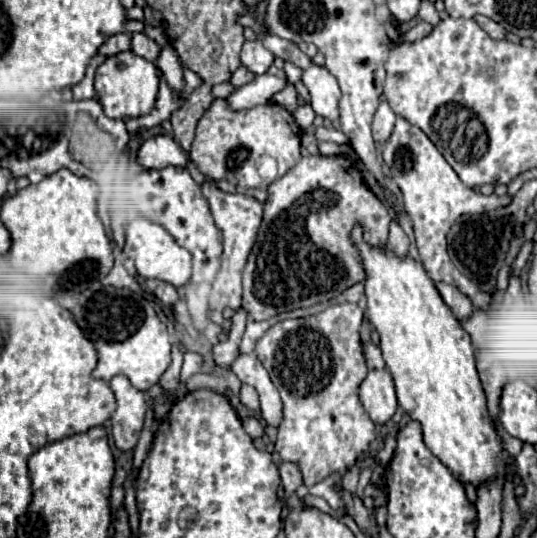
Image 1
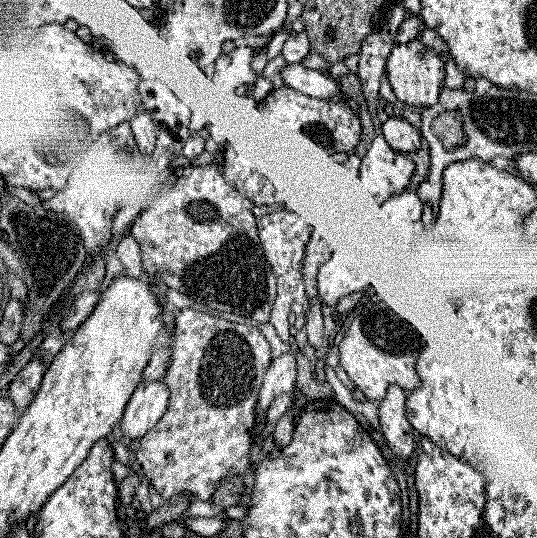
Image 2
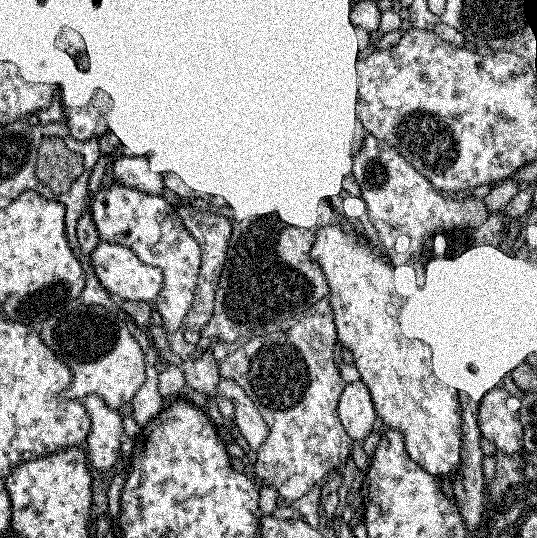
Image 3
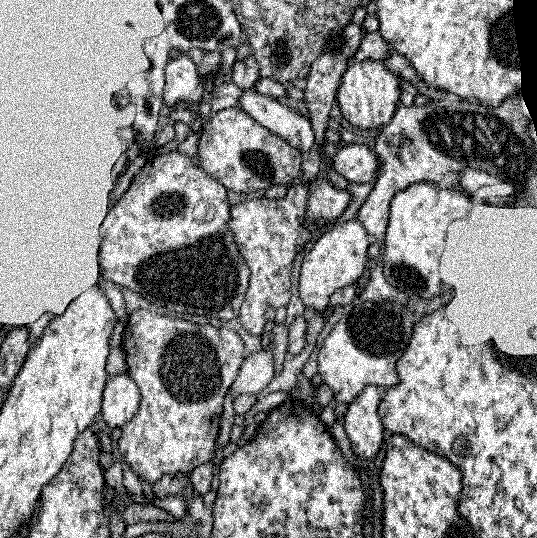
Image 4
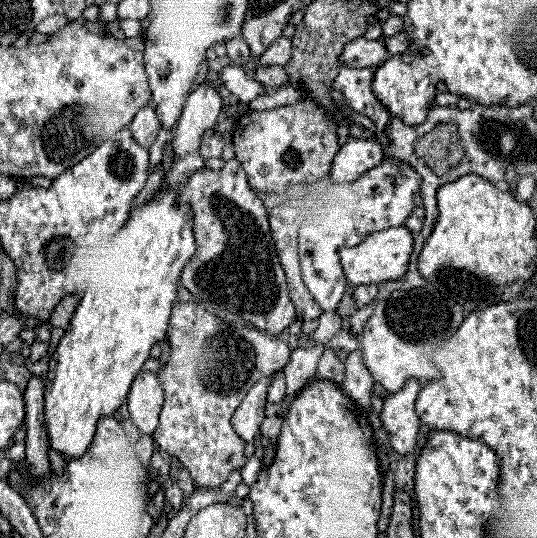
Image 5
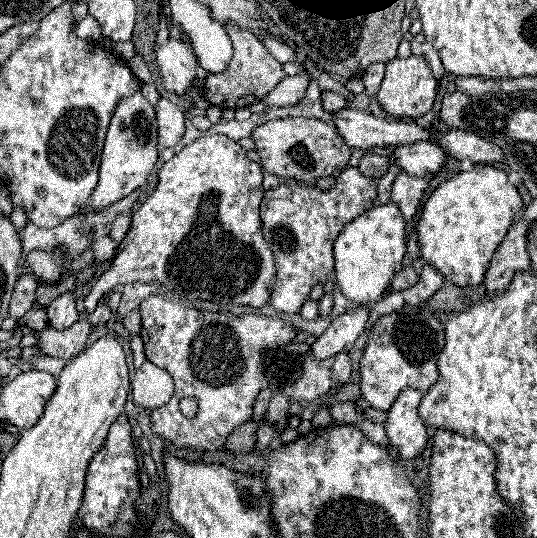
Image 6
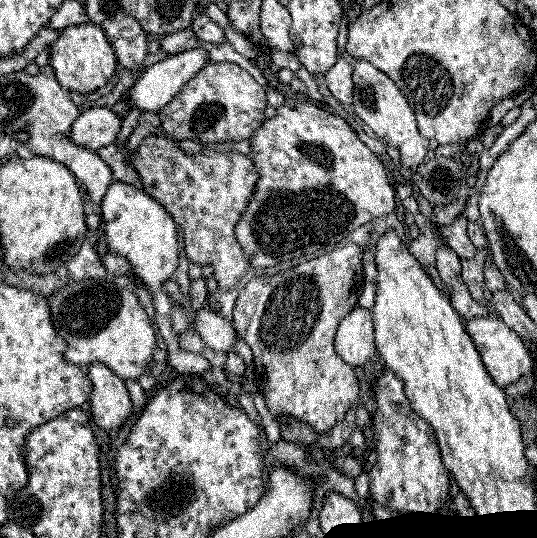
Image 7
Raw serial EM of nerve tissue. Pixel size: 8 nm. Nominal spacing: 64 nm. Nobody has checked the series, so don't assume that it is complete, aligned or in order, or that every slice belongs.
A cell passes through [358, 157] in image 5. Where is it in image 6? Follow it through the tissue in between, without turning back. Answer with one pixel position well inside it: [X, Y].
[421, 159]

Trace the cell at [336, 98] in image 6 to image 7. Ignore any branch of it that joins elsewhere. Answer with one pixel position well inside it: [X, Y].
[174, 44]

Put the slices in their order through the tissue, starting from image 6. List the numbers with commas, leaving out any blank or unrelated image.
6, 7, 4, 2, 1, 3, 5

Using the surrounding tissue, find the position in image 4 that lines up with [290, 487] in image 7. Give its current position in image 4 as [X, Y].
[188, 530]

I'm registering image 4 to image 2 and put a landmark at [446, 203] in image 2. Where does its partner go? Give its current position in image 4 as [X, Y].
[397, 230]

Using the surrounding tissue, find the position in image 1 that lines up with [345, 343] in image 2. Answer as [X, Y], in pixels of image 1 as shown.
[165, 334]

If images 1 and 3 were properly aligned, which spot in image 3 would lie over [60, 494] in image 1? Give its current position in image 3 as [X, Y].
[40, 517]

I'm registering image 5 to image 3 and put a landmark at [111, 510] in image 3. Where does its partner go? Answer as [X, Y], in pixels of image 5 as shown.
[395, 495]

